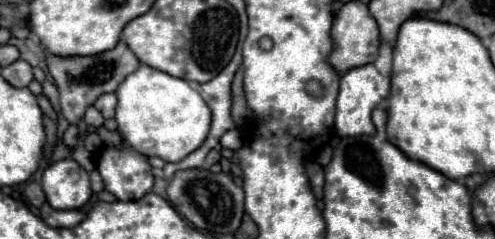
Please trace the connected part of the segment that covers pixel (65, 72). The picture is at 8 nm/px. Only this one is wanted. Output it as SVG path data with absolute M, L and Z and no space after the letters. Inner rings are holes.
M120 41L114 49L104 51L100 55L86 55L86 57L58 57L48 55L48 73L54 79L60 95L60 109L62 115L68 119L68 123L80 123L84 117L84 111L94 105L94 101L104 93L114 93L116 87L136 71L140 61L136 55L128 49L124 41Z

